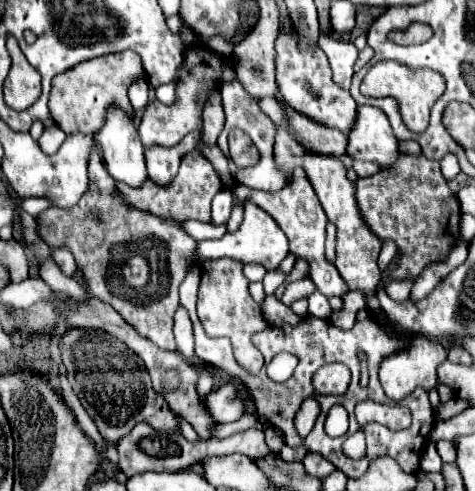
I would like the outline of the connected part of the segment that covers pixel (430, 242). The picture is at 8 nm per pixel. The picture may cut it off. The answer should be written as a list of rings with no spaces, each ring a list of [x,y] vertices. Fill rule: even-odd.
[[[401,154],[391,172],[379,172],[369,178],[359,178],[357,186],[357,204],[361,208],[363,220],[367,226],[381,238],[393,238],[401,250],[399,268],[393,274],[395,278],[407,278],[423,270],[425,264],[441,260],[447,256],[449,248],[459,236],[459,204],[455,194],[449,190],[439,162],[423,154],[409,156]]]

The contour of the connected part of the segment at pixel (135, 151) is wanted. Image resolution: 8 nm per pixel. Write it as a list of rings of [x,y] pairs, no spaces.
[[[109,106],[105,112],[105,124],[93,136],[103,152],[105,166],[115,180],[121,180],[129,186],[141,186],[145,182],[147,170],[145,170],[145,158],[143,158],[143,144],[139,140],[139,132],[133,126],[133,118],[127,112],[123,112],[119,106]]]

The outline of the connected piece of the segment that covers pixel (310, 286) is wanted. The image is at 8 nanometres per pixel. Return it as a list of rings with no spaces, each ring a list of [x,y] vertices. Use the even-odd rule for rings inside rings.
[[[305,278],[288,284],[281,298],[281,301],[285,305],[291,306],[295,300],[299,298],[309,297],[315,290],[316,287],[313,282],[309,278]]]

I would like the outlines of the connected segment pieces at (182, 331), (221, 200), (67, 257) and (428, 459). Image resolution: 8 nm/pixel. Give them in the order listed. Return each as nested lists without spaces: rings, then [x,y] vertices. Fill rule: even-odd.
[[[179,308],[175,314],[175,340],[177,340],[177,350],[183,358],[193,358],[193,328],[191,320],[185,312],[185,308]]]
[[[223,188],[215,198],[213,198],[213,224],[223,224],[229,220],[233,206],[233,194],[229,188]]]
[[[52,248],[52,250],[54,261],[67,276],[72,277],[77,266],[71,252],[66,248]]]
[[[433,442],[425,444],[425,448],[423,448],[421,456],[419,456],[419,468],[425,470],[425,472],[439,472],[441,464],[443,464],[443,460],[439,458],[439,454],[435,450],[435,444]]]

